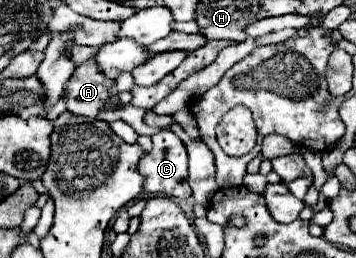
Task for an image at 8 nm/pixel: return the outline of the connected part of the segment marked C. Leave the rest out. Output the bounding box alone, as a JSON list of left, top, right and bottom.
[139,130,191,196]

